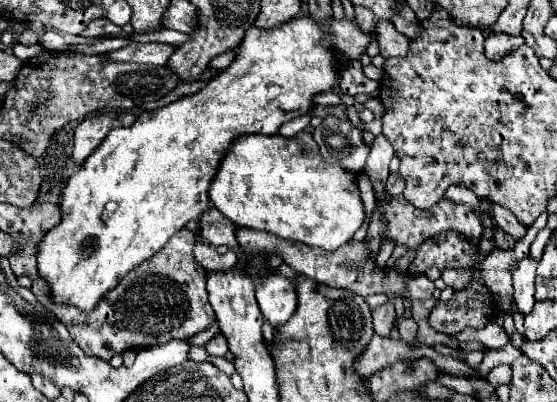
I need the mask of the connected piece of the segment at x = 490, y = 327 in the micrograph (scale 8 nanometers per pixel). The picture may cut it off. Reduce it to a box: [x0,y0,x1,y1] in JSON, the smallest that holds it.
[454,321,508,349]

